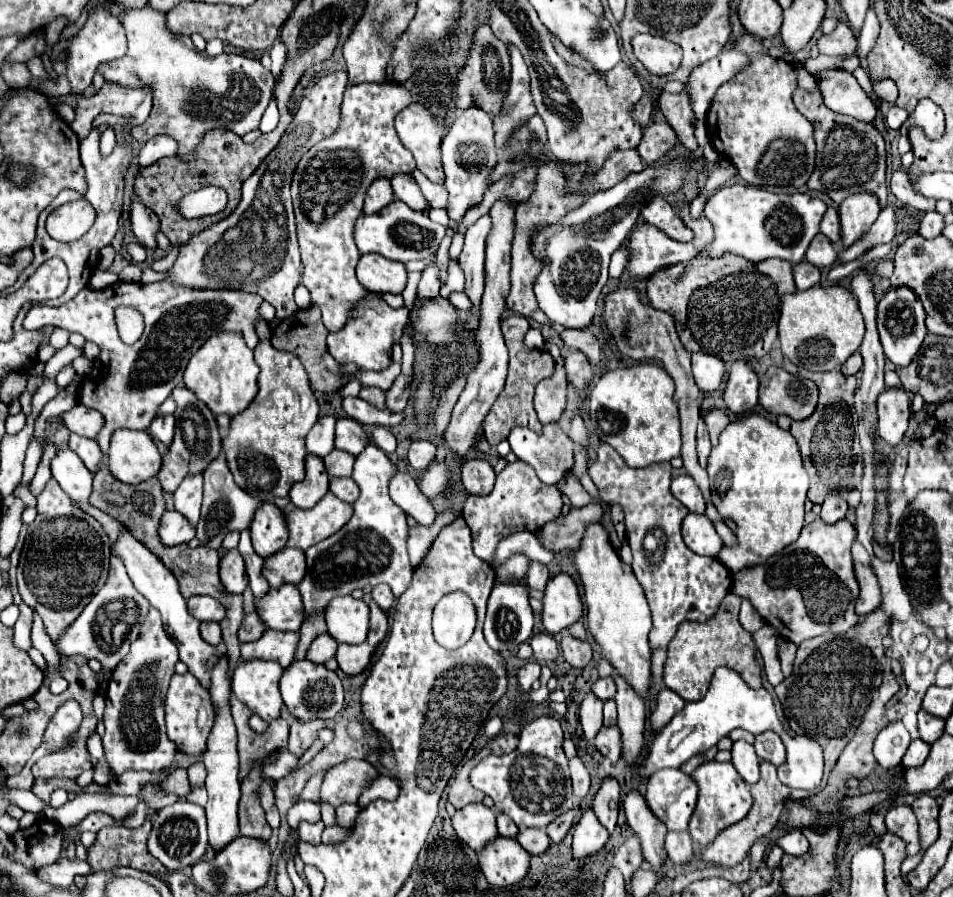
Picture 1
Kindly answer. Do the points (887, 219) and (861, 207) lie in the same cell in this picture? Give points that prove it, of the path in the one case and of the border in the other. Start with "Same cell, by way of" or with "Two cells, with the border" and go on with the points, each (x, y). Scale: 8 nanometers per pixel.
Two cells, with the border (842, 246), (851, 246), (856, 240), (859, 240), (878, 219), (881, 209)

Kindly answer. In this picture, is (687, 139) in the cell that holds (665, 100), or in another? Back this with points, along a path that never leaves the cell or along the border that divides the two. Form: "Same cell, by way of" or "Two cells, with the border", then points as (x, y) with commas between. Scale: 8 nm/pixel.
Same cell, by way of (678, 121)

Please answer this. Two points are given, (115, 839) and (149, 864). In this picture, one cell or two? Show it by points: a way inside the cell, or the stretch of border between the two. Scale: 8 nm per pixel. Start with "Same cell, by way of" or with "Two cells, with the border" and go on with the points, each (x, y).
Same cell, by way of (133, 848)

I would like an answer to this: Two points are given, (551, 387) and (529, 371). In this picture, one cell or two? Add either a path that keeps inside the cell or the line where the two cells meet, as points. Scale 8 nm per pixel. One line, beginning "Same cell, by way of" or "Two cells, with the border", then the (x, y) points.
Two cells, with the border (543, 425), (535, 411), (533, 399), (538, 382), (549, 378), (554, 373), (555, 361)

